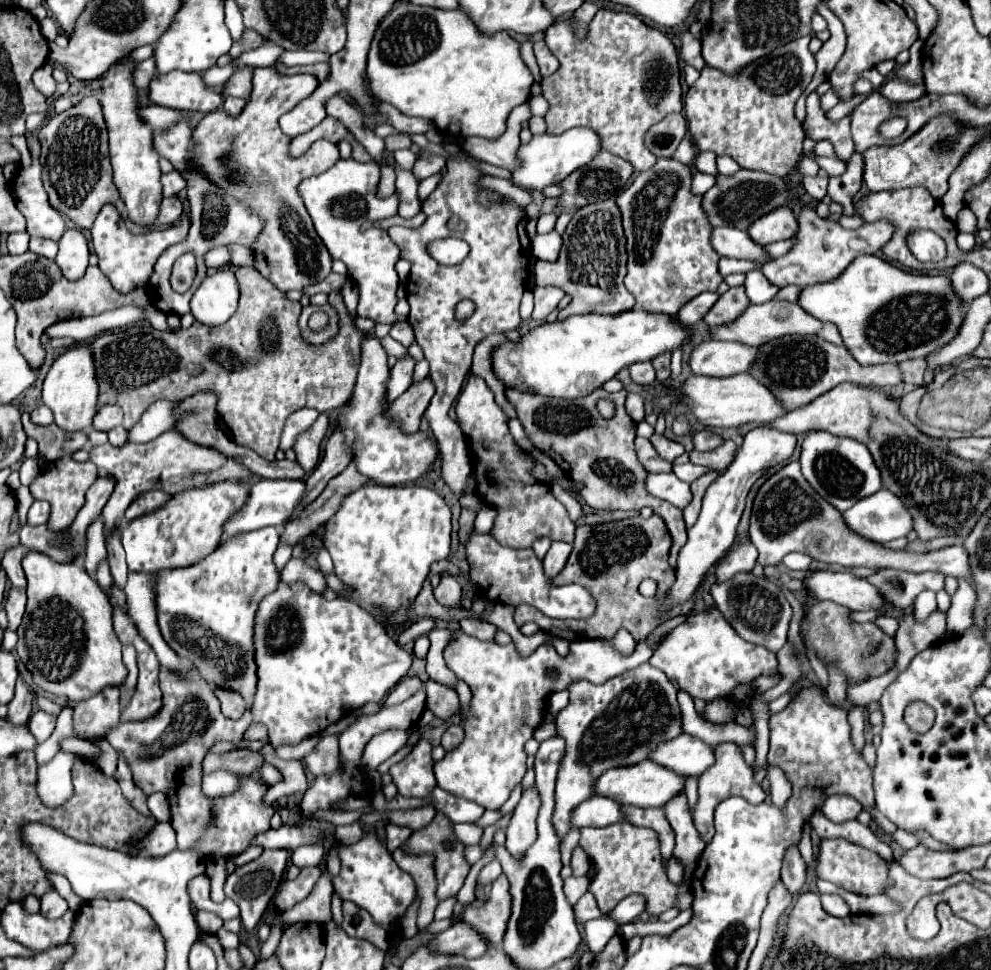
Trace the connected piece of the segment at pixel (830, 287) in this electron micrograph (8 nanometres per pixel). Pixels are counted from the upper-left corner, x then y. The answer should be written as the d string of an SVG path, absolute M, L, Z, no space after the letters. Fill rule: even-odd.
M876 255L856 257L848 269L844 269L836 279L816 285L806 285L798 293L798 305L806 309L812 317L822 323L834 323L844 341L844 347L860 365L880 365L880 363L902 363L914 357L926 357L928 353L940 349L958 331L964 311L958 297L954 297L950 283L944 275L914 275L906 273Z

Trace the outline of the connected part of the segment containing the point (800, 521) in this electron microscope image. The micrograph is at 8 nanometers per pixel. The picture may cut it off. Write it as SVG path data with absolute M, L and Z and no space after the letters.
M788 463L778 473L774 473L758 491L754 499L754 509L750 517L750 541L758 549L758 563L778 565L784 555L798 551L806 553L816 561L836 563L844 567L892 567L910 573L938 571L952 577L964 577L970 581L968 557L964 547L952 545L928 553L910 553L906 549L888 549L882 543L870 541L854 533L842 519L842 513L834 509L826 499L822 499L800 473L800 463Z

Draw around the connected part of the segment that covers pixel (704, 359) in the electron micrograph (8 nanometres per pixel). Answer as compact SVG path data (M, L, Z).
M704 341L692 349L688 365L694 375L728 377L748 371L756 351L756 347L730 341Z

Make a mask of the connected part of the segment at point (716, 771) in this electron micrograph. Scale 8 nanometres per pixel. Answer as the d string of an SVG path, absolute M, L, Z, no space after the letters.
M722 743L714 749L714 765L710 769L706 769L700 779L698 779L698 803L694 807L694 813L692 813L692 819L694 819L694 827L700 835L700 839L708 845L714 837L714 809L718 807L720 801L732 797L732 795L738 795L738 797L744 797L748 803L762 803L766 793L764 789L754 781L754 771L750 765L746 765L744 757L742 757L742 751L738 745L734 743Z

